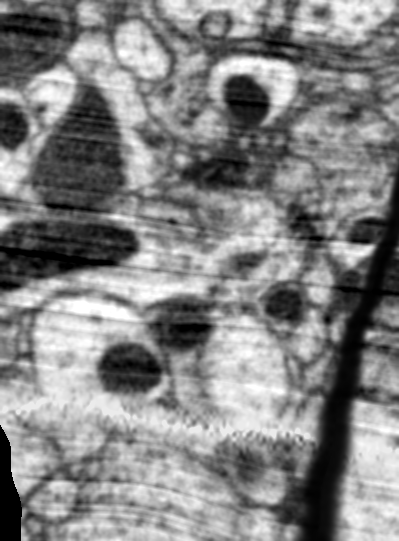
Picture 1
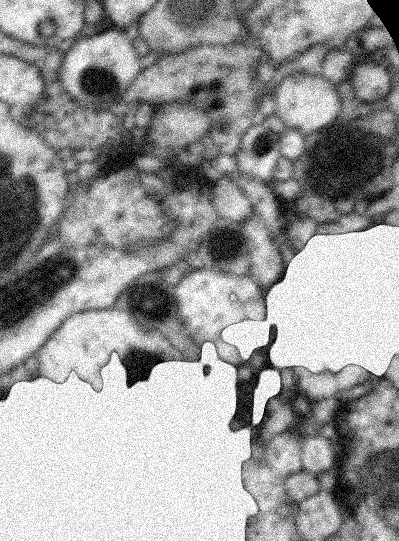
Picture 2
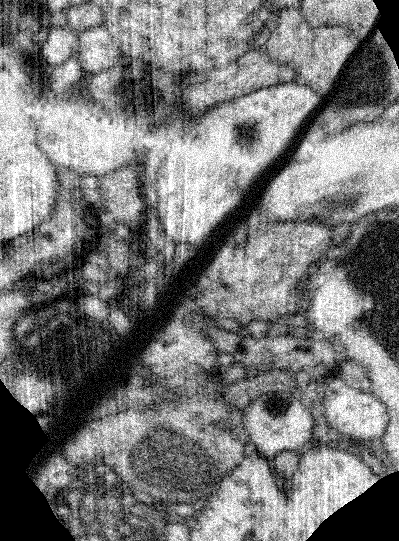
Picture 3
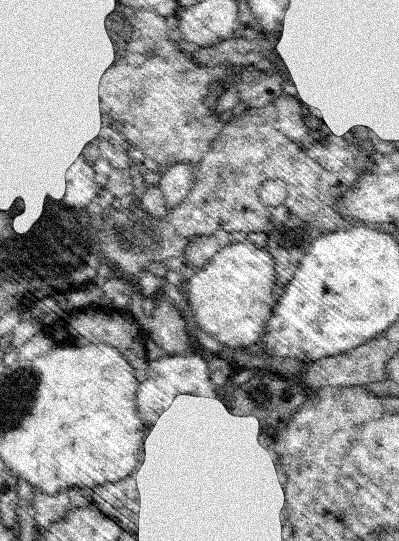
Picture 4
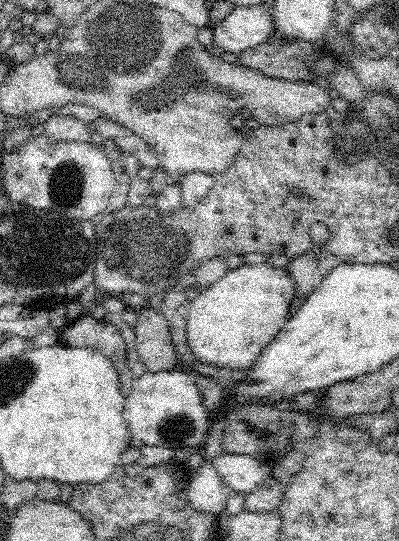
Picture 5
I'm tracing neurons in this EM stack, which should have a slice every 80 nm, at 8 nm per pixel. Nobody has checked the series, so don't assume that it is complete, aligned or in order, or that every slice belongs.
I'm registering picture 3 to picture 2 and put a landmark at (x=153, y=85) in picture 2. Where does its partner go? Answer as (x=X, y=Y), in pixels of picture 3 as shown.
(x=212, y=397)

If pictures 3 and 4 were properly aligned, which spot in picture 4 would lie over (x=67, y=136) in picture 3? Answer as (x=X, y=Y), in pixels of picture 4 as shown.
(x=159, y=404)

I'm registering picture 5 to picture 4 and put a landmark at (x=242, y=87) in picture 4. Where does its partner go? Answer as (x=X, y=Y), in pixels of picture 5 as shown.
(x=266, y=103)

